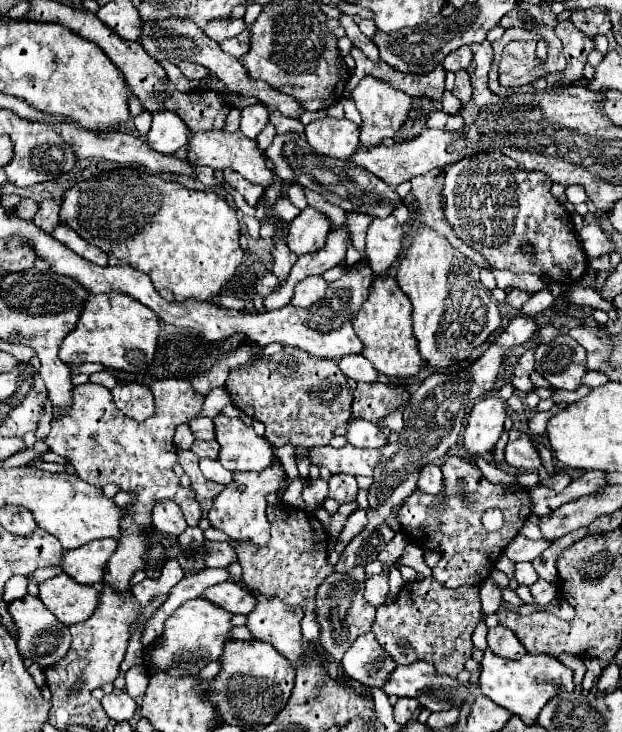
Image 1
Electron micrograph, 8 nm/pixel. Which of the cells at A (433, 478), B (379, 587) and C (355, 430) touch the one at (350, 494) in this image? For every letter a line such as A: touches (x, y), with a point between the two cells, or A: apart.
A: apart
B: apart
C: apart

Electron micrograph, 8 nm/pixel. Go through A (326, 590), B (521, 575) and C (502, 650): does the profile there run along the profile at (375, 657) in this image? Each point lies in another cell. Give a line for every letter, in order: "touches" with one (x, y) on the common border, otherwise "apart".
A: touches (353, 642)
B: apart
C: apart

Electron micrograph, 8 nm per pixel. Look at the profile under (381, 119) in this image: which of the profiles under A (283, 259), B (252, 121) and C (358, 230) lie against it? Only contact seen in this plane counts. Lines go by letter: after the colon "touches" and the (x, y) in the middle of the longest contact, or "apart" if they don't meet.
A: apart
B: apart
C: apart

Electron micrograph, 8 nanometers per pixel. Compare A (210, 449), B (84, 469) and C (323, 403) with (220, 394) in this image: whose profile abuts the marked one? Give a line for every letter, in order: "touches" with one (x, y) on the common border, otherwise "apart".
A: apart
B: touches (202, 405)
C: touches (229, 393)

